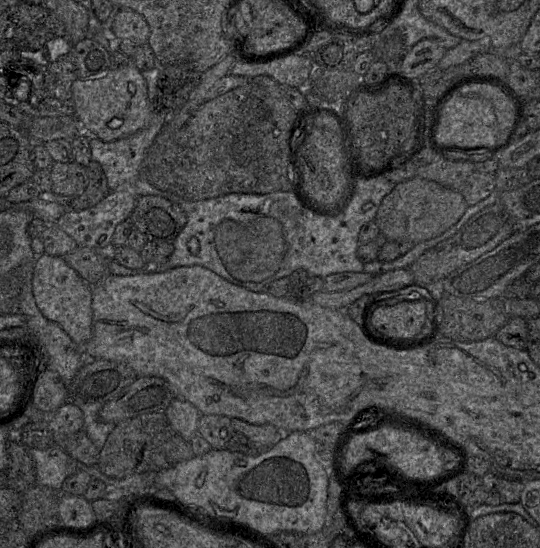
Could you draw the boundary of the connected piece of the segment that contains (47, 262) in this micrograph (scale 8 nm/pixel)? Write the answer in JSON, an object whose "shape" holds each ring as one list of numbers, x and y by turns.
{"shape":[[46,253,35,259,32,275,32,292,36,305,45,318,57,323,78,347,92,336,93,310,91,286,63,257]]}

